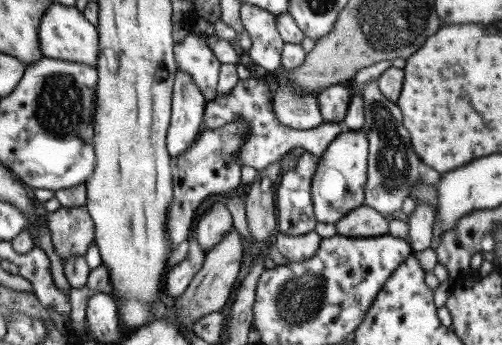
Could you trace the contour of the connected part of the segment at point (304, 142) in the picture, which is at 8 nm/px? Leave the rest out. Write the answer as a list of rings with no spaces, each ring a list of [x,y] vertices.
[[[250,76],[246,79],[237,79],[236,84],[228,92],[220,93],[215,95],[212,100],[205,101],[201,128],[202,130],[213,130],[237,120],[237,118],[245,120],[247,133],[243,136],[243,143],[236,152],[236,159],[240,166],[250,166],[256,171],[280,161],[292,149],[300,148],[308,152],[315,160],[320,160],[328,144],[340,131],[344,130],[344,126],[340,122],[326,121],[310,130],[288,128],[276,120],[272,101],[273,96],[262,81]]]

